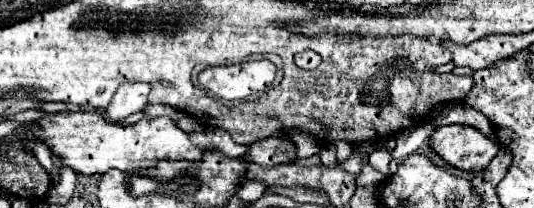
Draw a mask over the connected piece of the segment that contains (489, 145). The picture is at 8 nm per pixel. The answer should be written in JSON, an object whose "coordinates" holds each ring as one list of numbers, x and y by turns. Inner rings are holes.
{"coordinates":[[464,124,436,128,430,136,430,146,448,164,462,170,484,170,498,154,496,142]]}

